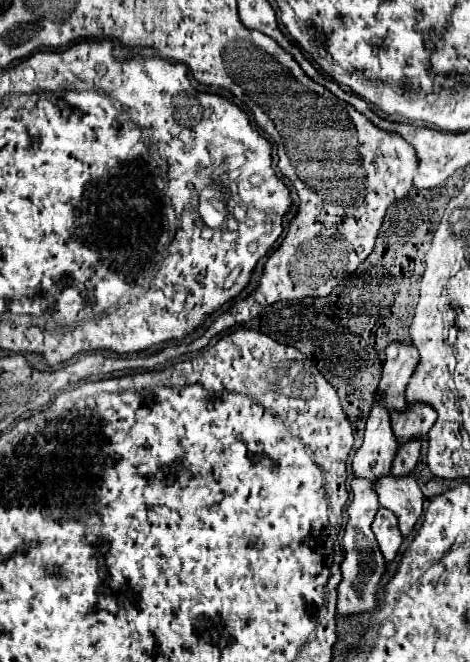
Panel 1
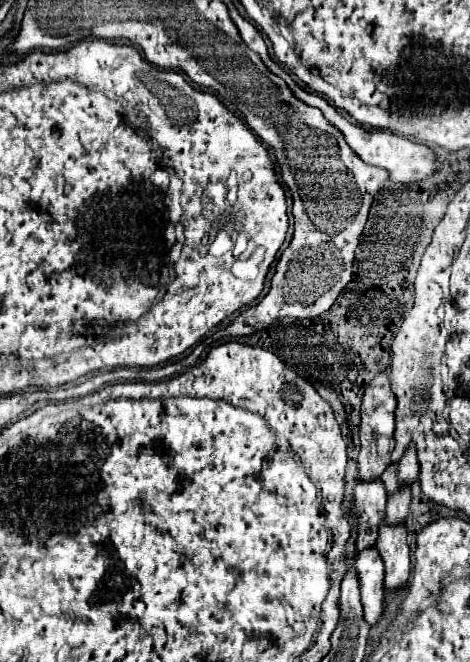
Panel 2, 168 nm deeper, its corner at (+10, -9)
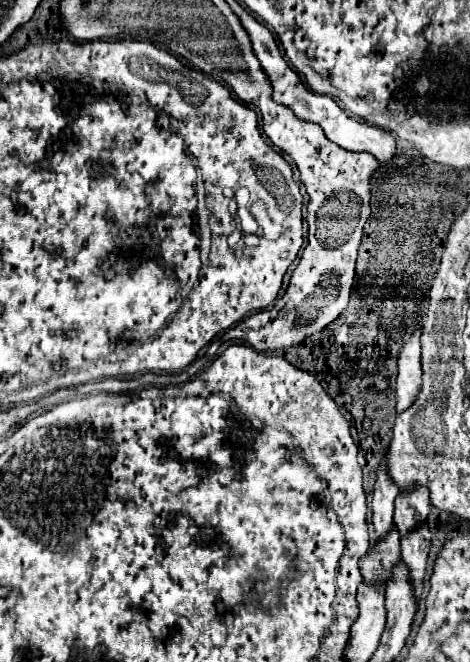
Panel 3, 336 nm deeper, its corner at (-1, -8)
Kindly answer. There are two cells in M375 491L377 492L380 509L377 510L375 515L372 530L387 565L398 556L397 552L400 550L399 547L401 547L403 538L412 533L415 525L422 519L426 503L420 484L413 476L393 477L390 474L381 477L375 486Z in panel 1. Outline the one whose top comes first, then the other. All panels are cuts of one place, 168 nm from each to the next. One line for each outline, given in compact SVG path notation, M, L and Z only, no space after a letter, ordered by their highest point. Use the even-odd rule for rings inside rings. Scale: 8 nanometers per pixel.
M390 474L379 478L375 491L379 506L395 514L399 532L407 537L414 531L425 510L426 503L420 484L413 476L393 477Z
M380 507L372 523L372 530L385 564L392 563L398 556L397 552L399 552L404 538L399 532L398 519L395 514L389 509Z

